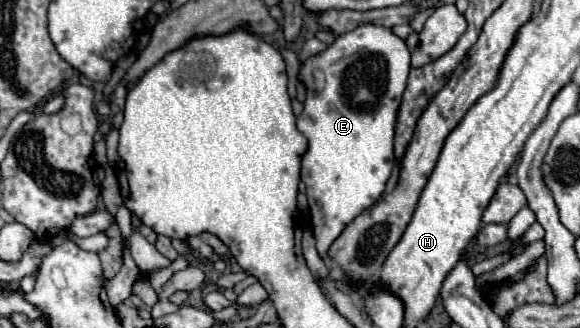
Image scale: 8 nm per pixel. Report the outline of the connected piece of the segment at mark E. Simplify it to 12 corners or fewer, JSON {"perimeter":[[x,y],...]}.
{"perimeter":[[362,24],[300,66],[316,250],[394,166],[410,50]]}

